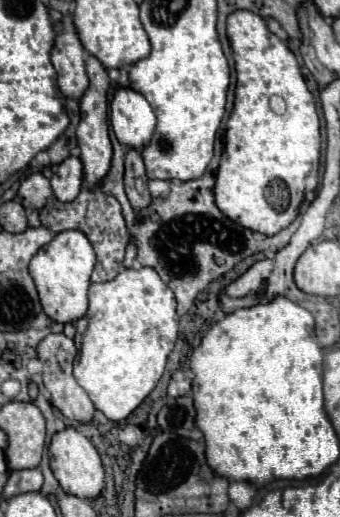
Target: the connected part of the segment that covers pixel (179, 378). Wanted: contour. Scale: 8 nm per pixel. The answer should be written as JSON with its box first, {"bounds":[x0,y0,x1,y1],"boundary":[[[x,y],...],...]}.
{"bounds":[168,370,192,398],"boundary":[[[178,370],[178,372],[174,372],[174,374],[172,374],[170,386],[168,386],[168,396],[170,396],[170,398],[184,396],[184,394],[188,394],[188,392],[190,392],[190,388],[192,388],[190,380],[186,378],[186,374],[184,374],[182,370]]]}

